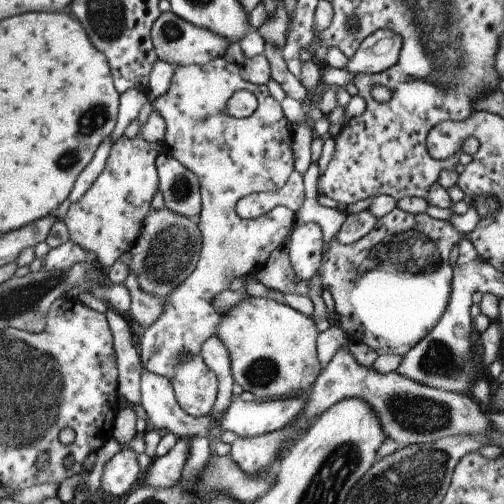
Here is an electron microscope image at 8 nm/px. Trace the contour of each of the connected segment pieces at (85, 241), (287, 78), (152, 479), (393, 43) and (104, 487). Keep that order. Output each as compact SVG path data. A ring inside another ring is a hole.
M215 58L203 66L175 66L167 92L157 96L151 104L153 104L153 110L165 122L165 138L161 142L147 142L141 136L117 138L115 144L111 146L105 168L95 178L95 182L83 192L83 196L69 206L69 210L65 212L63 224L69 230L67 242L73 242L85 254L93 256L103 270L109 270L123 252L129 252L133 248L139 236L139 230L143 226L143 220L149 214L151 200L159 190L159 176L155 166L157 156L159 154L171 156L197 176L199 192L201 192L201 214L199 214L197 226L203 240L199 262L195 270L171 292L171 298L165 310L161 312L161 316L141 334L137 350L139 350L143 368L151 370L157 376L167 376L171 380L179 408L193 418L205 418L211 414L217 398L217 390L219 390L217 374L211 368L207 368L207 364L201 358L203 342L215 334L219 324L219 314L215 314L215 310L209 306L209 300L215 298L215 294L229 290L233 280L249 274L253 276L259 268L263 268L271 252L275 252L275 248L287 242L287 236L295 228L295 212L289 210L287 206L275 206L273 210L269 210L265 216L257 220L243 220L235 212L235 206L241 198L247 198L249 194L263 194L263 192L277 194L285 186L291 172L295 172L295 158L291 150L293 134L291 134L289 120L285 120L285 114L281 110L281 102L275 102L269 96L265 86L255 86L243 80L239 74L239 66L233 62L227 62L225 58ZM237 90L247 90L257 98L255 112L243 120L235 120L225 114L225 104ZM181 354L189 354L189 358L183 364L179 364Z
M265 44L265 58L269 60L269 68L271 68L271 80L275 80L283 92L285 98L293 98L297 102L307 102L305 100L305 92L307 88L303 88L303 84L287 70L287 64L281 56L281 48L275 48L271 44Z
M179 438L171 448L171 452L167 452L161 458L153 458L145 474L143 486L167 488L177 484L181 480L181 472L183 472L183 466L187 464L187 458L189 458L189 438Z
M389 28L375 30L361 42L355 56L343 70L367 76L383 74L395 66L401 48L403 48L403 38L397 32Z
M131 448L119 450L115 456L107 458L107 464L101 474L101 488L97 494L105 496L125 496L131 488L139 486L139 466L137 466L137 452Z

